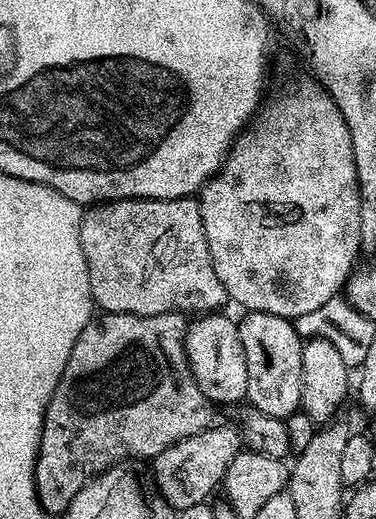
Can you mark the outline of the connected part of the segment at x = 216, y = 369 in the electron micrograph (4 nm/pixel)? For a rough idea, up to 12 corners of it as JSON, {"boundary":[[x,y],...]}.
{"boundary":[[204,314],[184,336],[188,365],[213,405],[248,395],[237,321]]}

